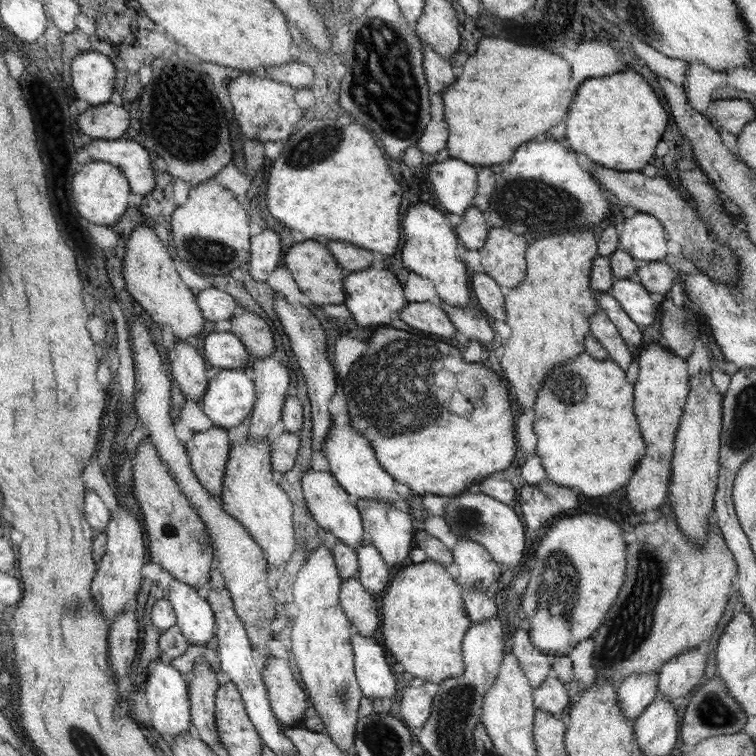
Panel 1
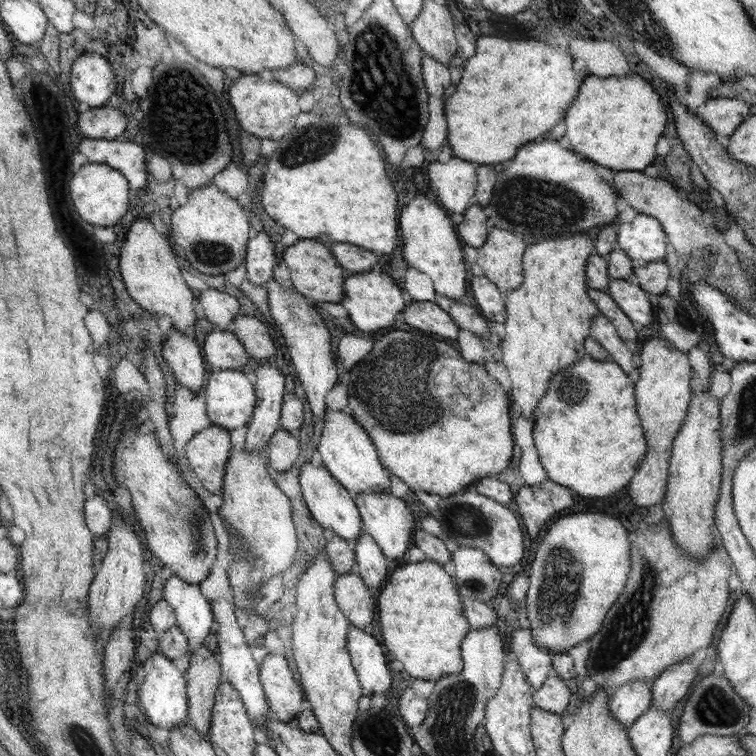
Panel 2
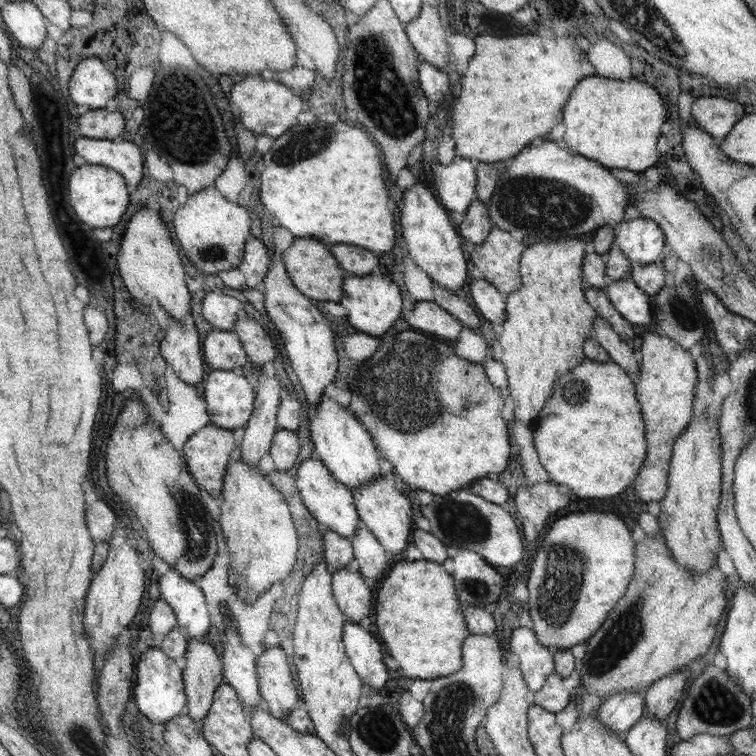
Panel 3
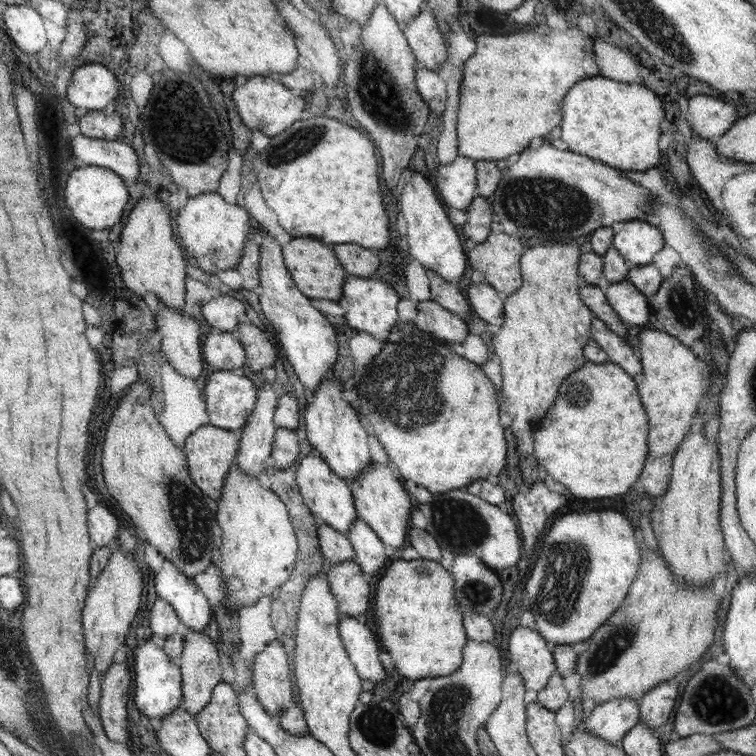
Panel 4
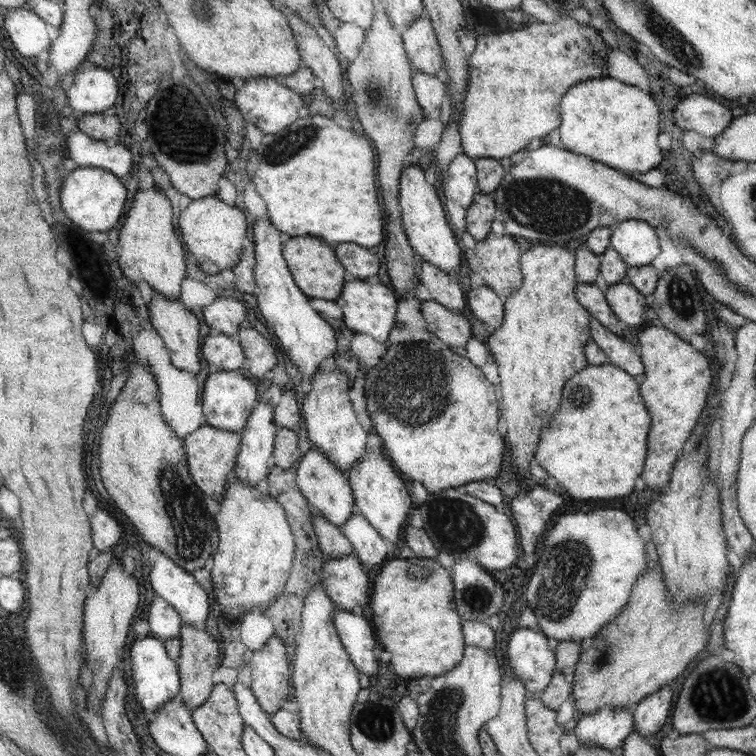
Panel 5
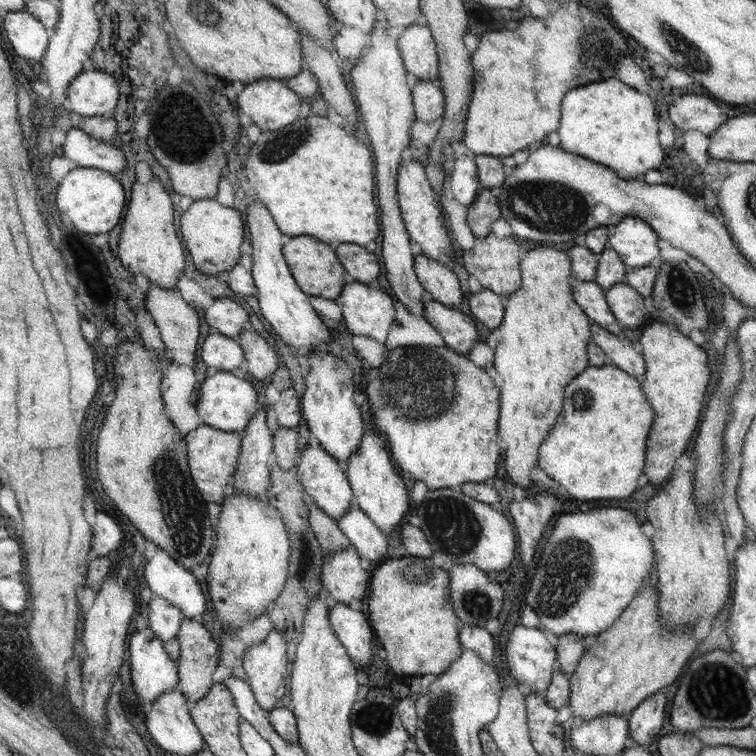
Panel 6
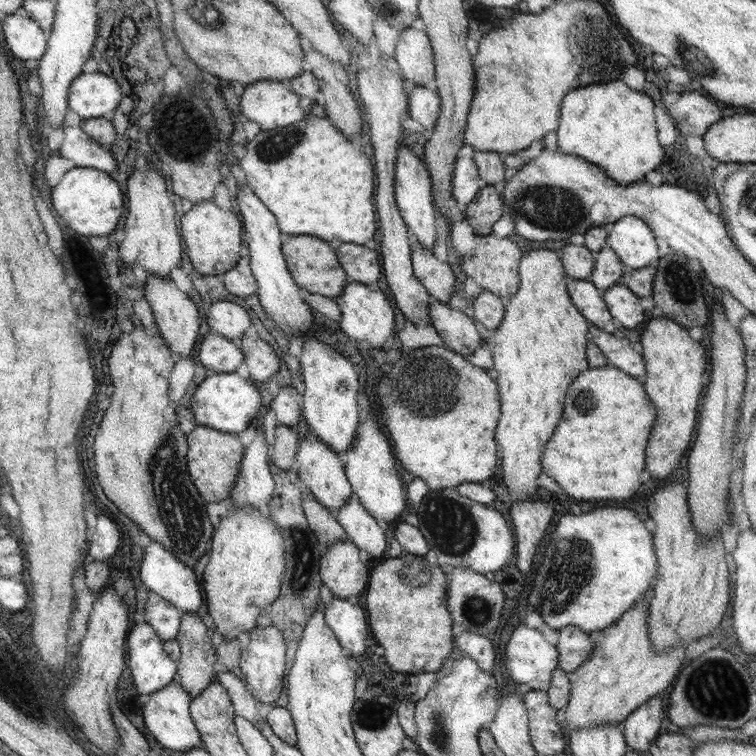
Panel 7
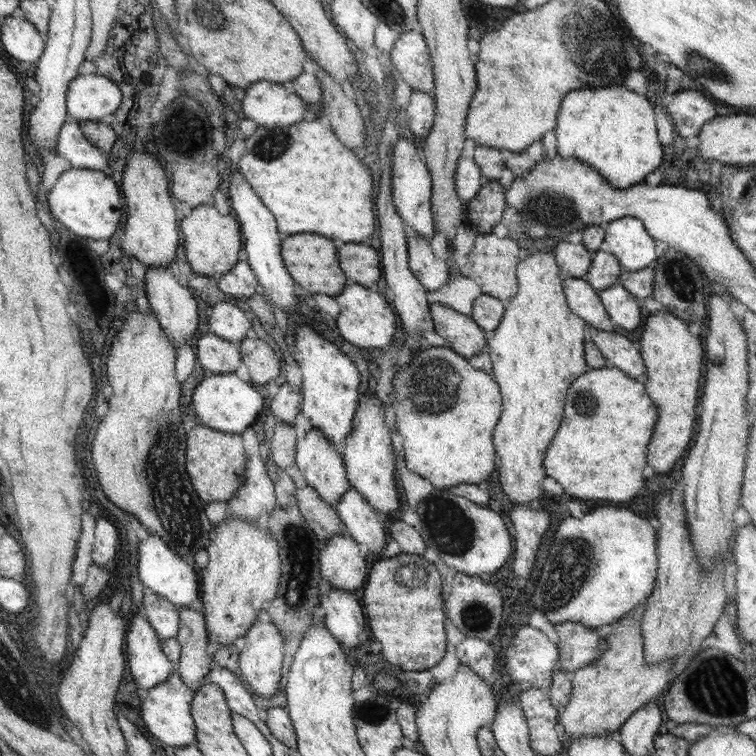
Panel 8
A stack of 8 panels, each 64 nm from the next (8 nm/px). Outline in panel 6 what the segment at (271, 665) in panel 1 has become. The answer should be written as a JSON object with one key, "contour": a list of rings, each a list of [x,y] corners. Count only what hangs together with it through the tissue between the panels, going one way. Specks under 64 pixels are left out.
{"contour":[[[272,629],[267,637],[257,645],[249,646],[244,651],[243,668],[248,675],[250,685],[257,703],[263,709],[271,711],[276,703],[286,694],[288,680],[288,662],[282,660],[286,656],[285,635]]]}

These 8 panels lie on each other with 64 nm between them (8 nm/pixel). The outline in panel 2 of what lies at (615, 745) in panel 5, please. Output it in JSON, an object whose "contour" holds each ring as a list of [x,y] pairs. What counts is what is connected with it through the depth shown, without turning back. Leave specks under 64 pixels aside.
{"contour":[[[652,681],[630,682],[622,685],[611,696],[613,700],[610,701],[609,708],[612,709],[613,716],[617,717],[621,724],[632,726],[653,703]]]}

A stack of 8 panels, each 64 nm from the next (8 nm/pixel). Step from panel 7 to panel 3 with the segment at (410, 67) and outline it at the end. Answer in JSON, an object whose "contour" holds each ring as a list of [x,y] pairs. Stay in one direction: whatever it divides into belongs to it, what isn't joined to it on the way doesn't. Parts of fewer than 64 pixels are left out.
{"contour":[[[430,5],[422,7],[421,14],[407,23],[405,28],[414,48],[421,53],[422,62],[444,70],[452,60],[451,49],[436,7]]]}

